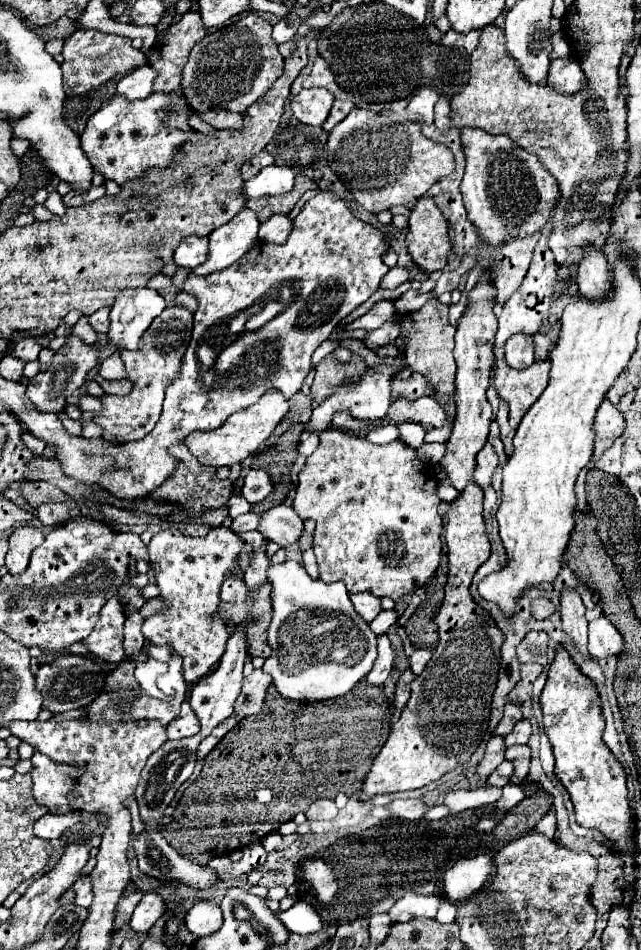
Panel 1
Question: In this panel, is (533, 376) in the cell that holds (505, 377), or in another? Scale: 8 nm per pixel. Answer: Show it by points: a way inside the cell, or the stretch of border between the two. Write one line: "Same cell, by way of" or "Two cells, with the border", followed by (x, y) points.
Same cell, by way of (519, 378)

